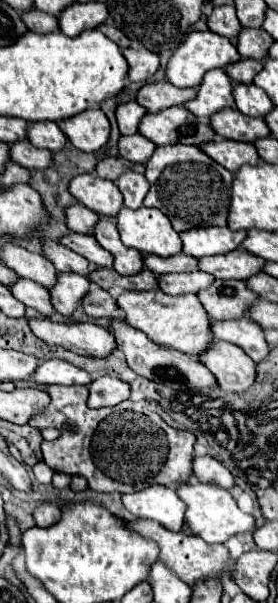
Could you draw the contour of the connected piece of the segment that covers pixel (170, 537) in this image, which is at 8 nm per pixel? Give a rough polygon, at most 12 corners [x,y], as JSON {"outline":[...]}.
{"outline":[[153,520],[127,526],[155,540],[163,560],[189,586],[235,560],[223,544],[171,532]]}

